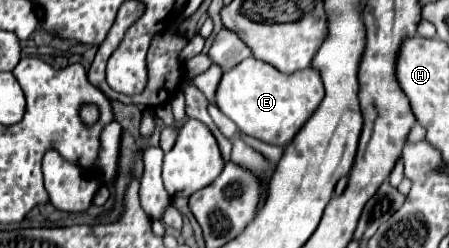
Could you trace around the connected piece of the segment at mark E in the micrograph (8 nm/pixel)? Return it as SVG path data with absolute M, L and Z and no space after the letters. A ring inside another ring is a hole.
M248 57L222 75L216 93L216 105L238 125L240 133L256 137L270 145L286 147L318 109L322 97L324 87L320 71L316 71L314 67L286 75L260 59Z

